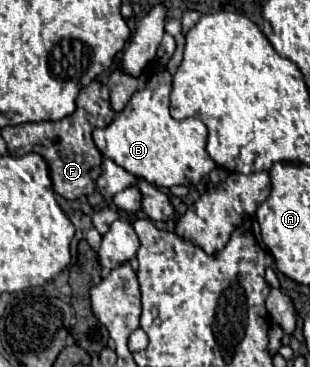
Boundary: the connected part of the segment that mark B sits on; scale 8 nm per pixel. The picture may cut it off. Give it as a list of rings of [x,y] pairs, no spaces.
[[[158,65],[150,73],[144,89],[132,95],[124,111],[120,111],[108,127],[96,129],[92,133],[94,143],[104,157],[112,159],[128,173],[156,187],[196,185],[216,167],[212,157],[206,153],[208,131],[206,125],[196,117],[182,121],[170,117],[168,113],[170,89],[172,89],[172,75],[168,73],[166,67]]]

